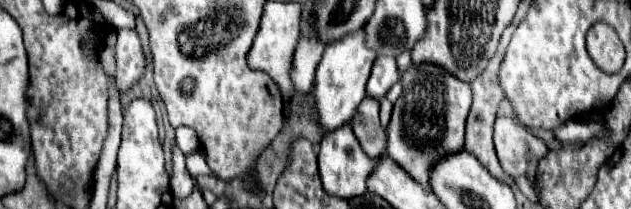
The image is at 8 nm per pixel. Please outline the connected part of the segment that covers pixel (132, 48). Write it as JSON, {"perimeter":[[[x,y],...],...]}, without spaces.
{"perimeter":[[[120,29],[116,31],[116,35],[118,35],[116,39],[116,63],[118,63],[116,87],[122,93],[130,85],[134,85],[144,73],[144,53],[142,53],[142,45],[140,45],[136,31]]]}

